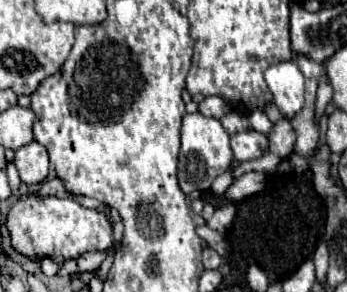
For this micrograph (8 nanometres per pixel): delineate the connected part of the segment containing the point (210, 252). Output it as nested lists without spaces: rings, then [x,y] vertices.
[[[206,247],[204,255],[202,255],[202,263],[206,269],[218,269],[218,265],[222,263],[222,257],[212,247]]]

